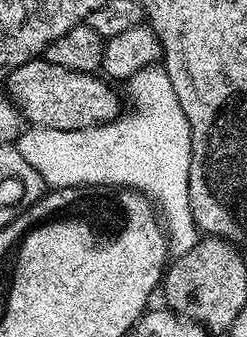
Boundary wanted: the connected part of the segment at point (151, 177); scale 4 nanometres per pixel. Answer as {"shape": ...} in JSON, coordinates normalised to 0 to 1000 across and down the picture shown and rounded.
{"shape":[[[591,68],[555,74],[538,89],[506,89],[506,101],[474,101],[457,113],[457,128],[421,128],[409,202],[413,211],[449,214],[453,240],[514,237],[530,226],[530,261],[563,273],[547,285],[551,332],[530,332],[518,344],[514,335],[486,341],[478,356],[453,356],[445,368],[397,368],[389,380],[348,380],[308,392],[126,374],[81,392],[69,436],[85,469],[101,469],[101,481],[117,481],[117,493],[134,493],[150,516],[166,516],[178,549],[211,561],[494,552],[575,570],[636,608],[656,641],[652,662],[676,691],[688,745],[721,754],[761,748],[810,712],[814,691],[789,665],[773,632],[773,599],[757,585],[773,490],[765,362],[733,326],[733,303],[717,303],[717,279],[700,279],[700,243],[684,243],[676,211],[652,196],[595,202],[623,178],[632,187],[648,166],[644,116]]]}

